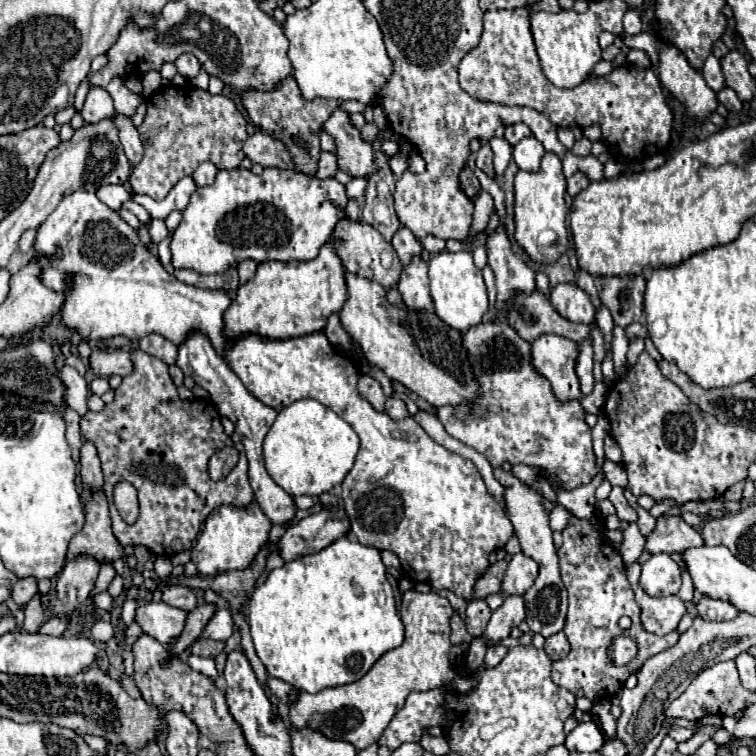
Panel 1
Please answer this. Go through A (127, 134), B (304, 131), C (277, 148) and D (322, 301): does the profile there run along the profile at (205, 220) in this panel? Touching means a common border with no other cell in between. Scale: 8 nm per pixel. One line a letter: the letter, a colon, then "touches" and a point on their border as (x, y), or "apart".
A: apart
B: touches (303, 173)
C: touches (278, 167)
D: touches (295, 260)

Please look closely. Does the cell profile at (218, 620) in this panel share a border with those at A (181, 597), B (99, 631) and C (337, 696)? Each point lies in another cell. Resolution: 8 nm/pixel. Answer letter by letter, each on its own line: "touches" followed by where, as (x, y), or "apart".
A: apart
B: apart
C: apart

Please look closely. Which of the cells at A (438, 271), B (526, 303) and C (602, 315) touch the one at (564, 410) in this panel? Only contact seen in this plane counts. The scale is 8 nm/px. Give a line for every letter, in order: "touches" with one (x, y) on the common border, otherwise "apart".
A: touches (473, 326)
B: touches (516, 331)
C: apart

